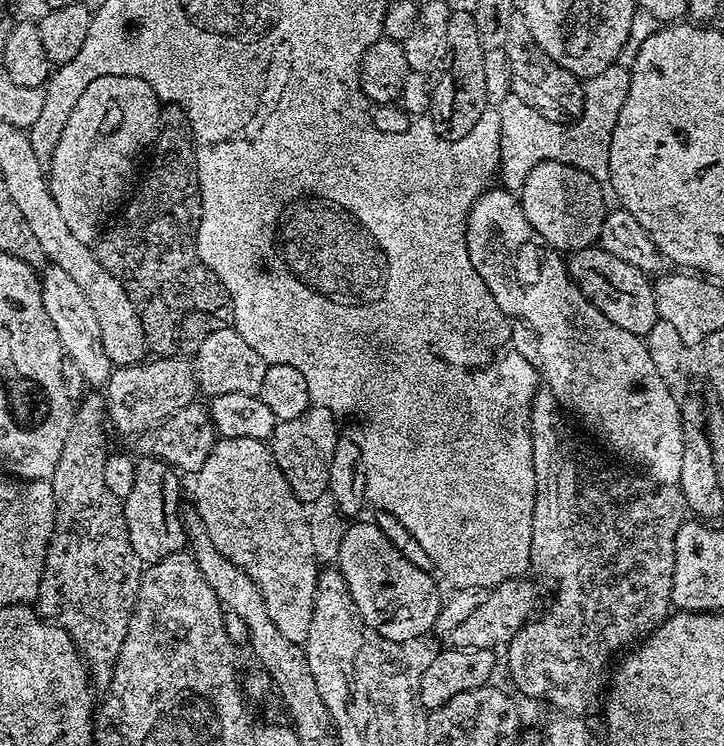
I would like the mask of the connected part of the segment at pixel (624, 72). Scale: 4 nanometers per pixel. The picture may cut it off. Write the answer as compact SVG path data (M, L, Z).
M617 62L606 66L602 74L589 76L583 81L584 109L582 114L571 122L551 120L543 116L534 106L522 102L522 98L509 94L499 101L501 114L501 158L498 180L509 192L519 193L526 182L530 170L546 160L554 160L574 166L590 174L598 182L604 195L605 205L609 209L620 207L618 190L610 178L610 138L614 134L614 125L618 123L618 114L626 103L626 94L630 94L632 73L625 65Z

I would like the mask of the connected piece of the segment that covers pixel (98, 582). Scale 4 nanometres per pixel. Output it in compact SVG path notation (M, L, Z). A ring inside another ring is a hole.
M89 391L73 411L68 441L66 446L62 446L58 466L54 466L51 481L56 503L56 521L46 550L40 589L34 601L45 620L59 624L71 634L72 640L76 642L76 649L84 658L91 683L100 690L107 689L112 680L112 671L118 662L118 650L122 650L122 642L126 642L126 630L130 626L142 575L142 562L138 554L134 554L134 546L130 546L124 505L106 487L104 469L110 447L108 448L108 436L104 433L104 428L106 429L106 401L99 391Z

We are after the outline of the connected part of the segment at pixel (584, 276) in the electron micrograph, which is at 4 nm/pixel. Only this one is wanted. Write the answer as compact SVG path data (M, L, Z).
M599 246L579 248L567 257L566 263L572 280L582 290L582 294L586 294L589 302L598 306L598 310L602 310L602 314L606 314L606 318L610 318L610 322L614 322L614 326L622 326L622 330L630 330L630 334L641 338L647 335L658 319L652 289L653 281L650 279L649 273L638 270L638 266L630 266L630 262L622 262L622 258L617 258Z

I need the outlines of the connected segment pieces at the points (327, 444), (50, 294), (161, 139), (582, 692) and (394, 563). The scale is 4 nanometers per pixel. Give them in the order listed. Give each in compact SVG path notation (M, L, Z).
M312 404L298 418L282 420L273 428L270 447L278 470L290 482L290 490L304 505L313 504L315 500L325 499L330 482L330 458L334 458L334 446L338 435L338 418L321 404Z
M49 263L40 276L42 290L42 306L46 306L46 314L50 314L50 322L54 322L54 330L58 330L60 345L64 348L65 357L71 365L82 372L85 385L107 385L114 367L111 358L102 350L102 330L98 326L98 318L90 307L86 294L82 294L82 286L74 282L62 266Z
M165 103L160 109L160 133L156 135L155 144L140 148L138 154L137 167L142 169L139 173L134 191L131 193L130 199L123 205L122 211L105 227L99 240L95 241L94 247L96 257L102 262L102 266L106 266L106 270L110 270L110 274L114 274L122 282L122 286L126 290L126 294L130 294L130 298L134 302L134 306L140 315L142 322L142 330L144 331L144 342L149 353L161 356L183 356L191 357L198 350L205 338L214 330L224 329L226 327L235 327L237 324L237 305L235 293L232 288L220 288L220 284L216 284L216 280L212 280L212 276L208 276L208 272L204 272L206 268L206 260L204 260L203 252L200 252L200 231L203 227L204 220L204 186L201 180L200 172L200 156L199 156L199 129L193 125L195 121L194 115L188 115L187 109L181 104Z
M546 386L537 387L530 406L530 442L536 479L530 568L553 588L552 601L548 609L546 604L539 615L517 630L506 652L508 672L522 695L545 700L561 713L584 716L596 703L596 707L601 703L606 688L605 673L614 657L631 649L670 615L674 538L685 522L686 505L677 485L654 482L639 471L623 472L607 464L568 425L567 419L552 391Z
M360 518L345 527L335 563L342 578L346 578L358 614L371 628L378 630L382 638L409 642L435 629L442 603L442 595L436 589L437 577L408 562L375 522L367 524Z

